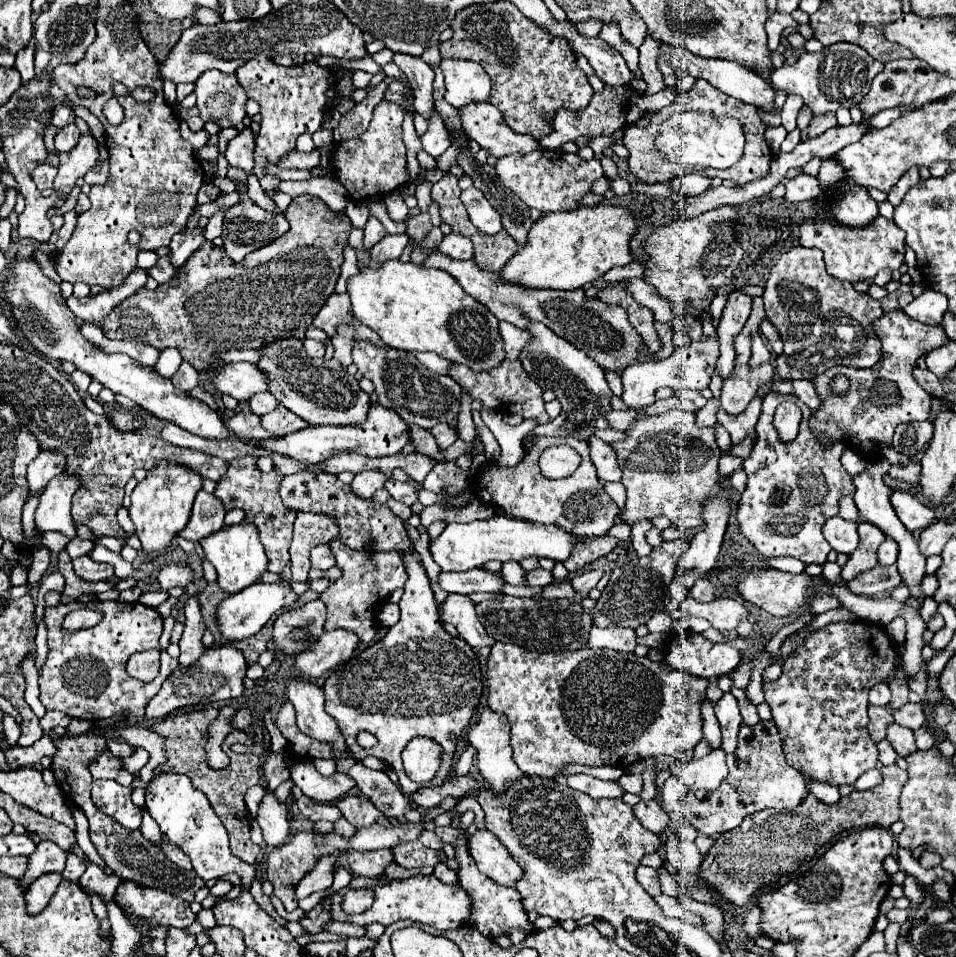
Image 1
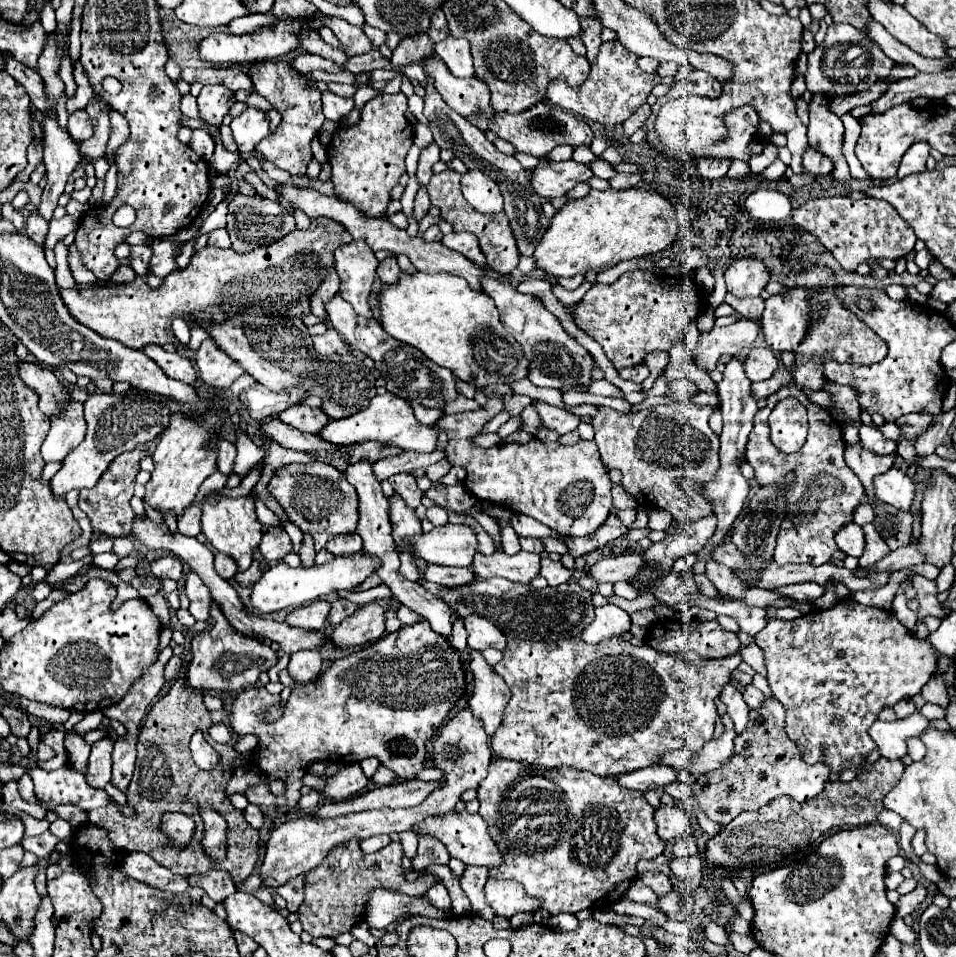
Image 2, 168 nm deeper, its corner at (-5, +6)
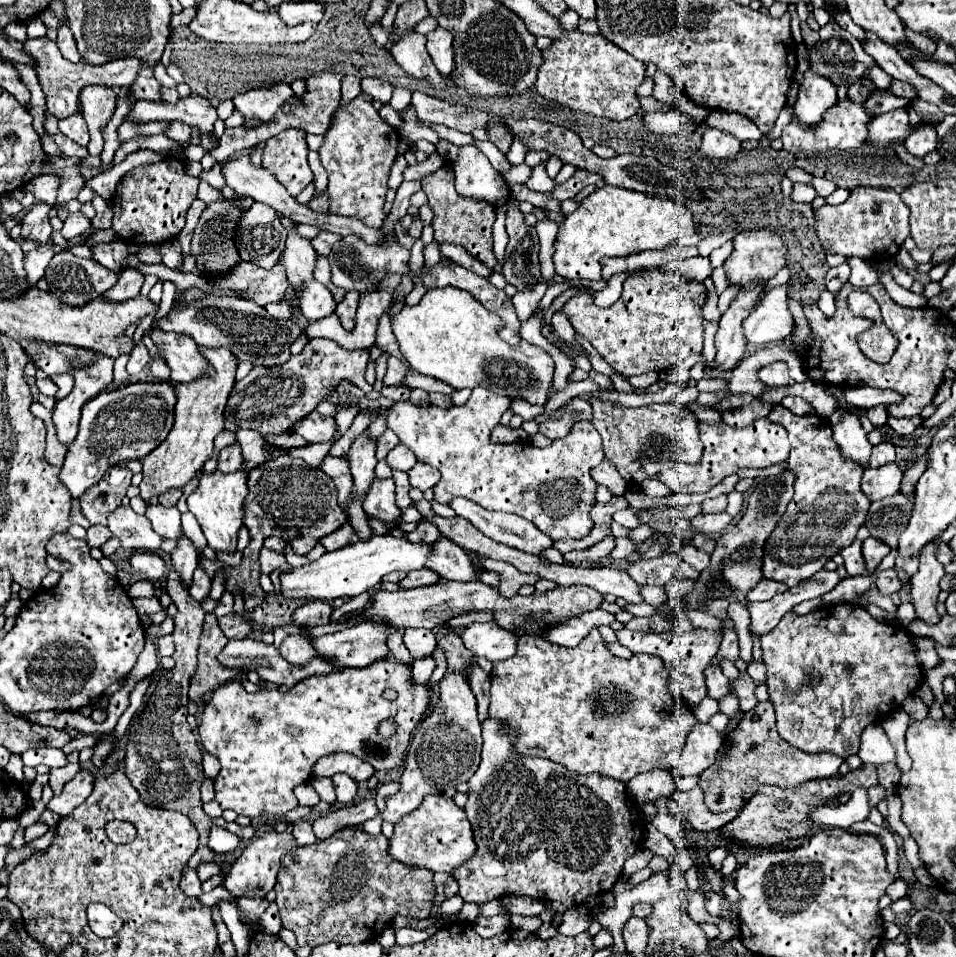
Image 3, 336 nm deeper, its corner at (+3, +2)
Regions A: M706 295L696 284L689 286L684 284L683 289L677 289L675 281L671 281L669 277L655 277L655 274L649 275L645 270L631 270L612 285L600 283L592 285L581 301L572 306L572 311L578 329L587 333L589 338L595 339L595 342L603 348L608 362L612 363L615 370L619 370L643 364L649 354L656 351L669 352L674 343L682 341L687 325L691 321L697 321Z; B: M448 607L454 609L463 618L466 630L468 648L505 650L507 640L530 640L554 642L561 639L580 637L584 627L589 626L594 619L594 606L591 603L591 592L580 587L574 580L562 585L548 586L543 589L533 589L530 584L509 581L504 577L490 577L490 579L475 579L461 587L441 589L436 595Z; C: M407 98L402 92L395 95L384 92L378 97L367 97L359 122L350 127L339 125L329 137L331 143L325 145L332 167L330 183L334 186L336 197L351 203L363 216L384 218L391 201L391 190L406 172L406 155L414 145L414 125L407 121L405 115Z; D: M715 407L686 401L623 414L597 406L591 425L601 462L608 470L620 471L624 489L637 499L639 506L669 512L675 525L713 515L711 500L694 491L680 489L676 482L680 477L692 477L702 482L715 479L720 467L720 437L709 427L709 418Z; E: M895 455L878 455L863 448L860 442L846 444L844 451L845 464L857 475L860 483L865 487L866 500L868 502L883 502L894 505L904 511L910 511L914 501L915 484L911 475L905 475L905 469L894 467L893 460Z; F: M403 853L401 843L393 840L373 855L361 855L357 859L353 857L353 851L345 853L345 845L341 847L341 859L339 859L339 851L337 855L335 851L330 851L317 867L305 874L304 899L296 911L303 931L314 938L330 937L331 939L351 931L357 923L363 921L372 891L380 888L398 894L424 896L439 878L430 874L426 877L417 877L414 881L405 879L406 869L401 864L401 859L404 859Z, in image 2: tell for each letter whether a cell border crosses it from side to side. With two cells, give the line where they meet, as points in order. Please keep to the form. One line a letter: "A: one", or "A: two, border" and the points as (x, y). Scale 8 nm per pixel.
A: one
B: two, border (463, 618), (470, 614), (487, 618), (508, 639)
C: one
D: one
E: two, border (893, 467), (891, 466), (886, 471), (879, 473), (871, 483), (874, 497), (878, 501)
F: one

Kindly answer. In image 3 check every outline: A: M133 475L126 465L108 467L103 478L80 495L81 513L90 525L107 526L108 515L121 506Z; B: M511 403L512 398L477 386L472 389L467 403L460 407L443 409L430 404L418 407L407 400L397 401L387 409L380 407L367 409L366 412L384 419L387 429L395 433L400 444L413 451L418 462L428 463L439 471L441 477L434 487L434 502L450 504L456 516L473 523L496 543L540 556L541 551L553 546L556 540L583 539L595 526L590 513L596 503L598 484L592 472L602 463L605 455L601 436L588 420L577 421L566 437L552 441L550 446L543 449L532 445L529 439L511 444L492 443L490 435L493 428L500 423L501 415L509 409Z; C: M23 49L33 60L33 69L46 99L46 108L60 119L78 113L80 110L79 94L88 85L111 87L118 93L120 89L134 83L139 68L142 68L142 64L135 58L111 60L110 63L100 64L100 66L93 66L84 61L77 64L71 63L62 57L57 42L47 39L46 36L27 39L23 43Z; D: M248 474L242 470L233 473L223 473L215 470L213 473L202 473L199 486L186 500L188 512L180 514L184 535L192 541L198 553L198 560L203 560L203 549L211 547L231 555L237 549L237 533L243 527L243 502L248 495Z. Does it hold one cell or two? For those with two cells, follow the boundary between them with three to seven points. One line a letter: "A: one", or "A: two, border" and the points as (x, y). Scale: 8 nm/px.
A: one
B: two, border (450, 503), (454, 497), (459, 496), (489, 510), (518, 514), (530, 520), (554, 541)
C: one
D: two, border (188, 512), (196, 518), (208, 545)

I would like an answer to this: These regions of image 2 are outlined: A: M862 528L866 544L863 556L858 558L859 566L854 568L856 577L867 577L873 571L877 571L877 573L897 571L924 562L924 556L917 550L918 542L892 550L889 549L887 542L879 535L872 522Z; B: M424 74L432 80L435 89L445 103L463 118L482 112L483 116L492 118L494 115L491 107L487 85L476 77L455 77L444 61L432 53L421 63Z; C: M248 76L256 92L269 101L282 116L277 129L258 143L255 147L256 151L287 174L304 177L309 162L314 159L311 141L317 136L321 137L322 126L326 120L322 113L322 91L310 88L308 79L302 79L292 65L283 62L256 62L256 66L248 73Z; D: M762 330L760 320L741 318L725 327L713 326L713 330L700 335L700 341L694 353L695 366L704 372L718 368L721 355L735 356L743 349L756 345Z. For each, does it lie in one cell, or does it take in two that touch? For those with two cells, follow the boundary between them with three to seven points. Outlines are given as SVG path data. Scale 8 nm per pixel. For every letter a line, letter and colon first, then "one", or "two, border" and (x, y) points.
A: two, border (891, 550), (870, 566), (858, 566)
B: one
C: one
D: one

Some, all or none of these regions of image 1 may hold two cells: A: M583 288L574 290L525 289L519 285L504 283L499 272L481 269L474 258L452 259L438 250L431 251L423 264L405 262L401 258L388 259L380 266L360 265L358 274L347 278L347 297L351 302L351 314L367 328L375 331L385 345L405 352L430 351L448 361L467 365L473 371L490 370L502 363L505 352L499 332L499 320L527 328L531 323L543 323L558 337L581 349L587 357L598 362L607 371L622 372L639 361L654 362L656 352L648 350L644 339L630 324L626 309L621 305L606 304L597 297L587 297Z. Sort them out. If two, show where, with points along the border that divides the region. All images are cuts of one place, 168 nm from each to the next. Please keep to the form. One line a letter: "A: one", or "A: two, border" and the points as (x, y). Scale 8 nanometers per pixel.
A: two, border (423, 263), (425, 266), (432, 266), (447, 272), (467, 294), (479, 300), (499, 319)

